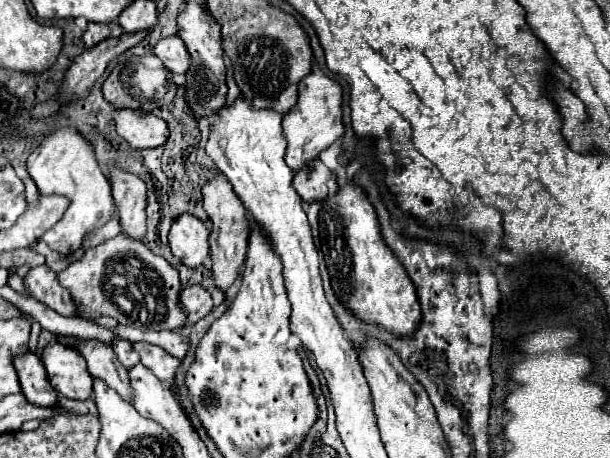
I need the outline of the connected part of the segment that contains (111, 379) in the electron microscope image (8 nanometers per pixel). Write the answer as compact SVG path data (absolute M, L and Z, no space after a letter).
M60 335L58 337L60 343L64 345L70 345L70 347L76 347L86 363L88 363L88 371L90 375L94 377L100 377L102 381L106 381L108 387L112 387L124 401L132 403L132 385L130 385L130 377L128 377L128 369L124 369L112 347L104 345L104 343L98 343L98 341L88 341L88 339L76 339L76 337L64 337Z

